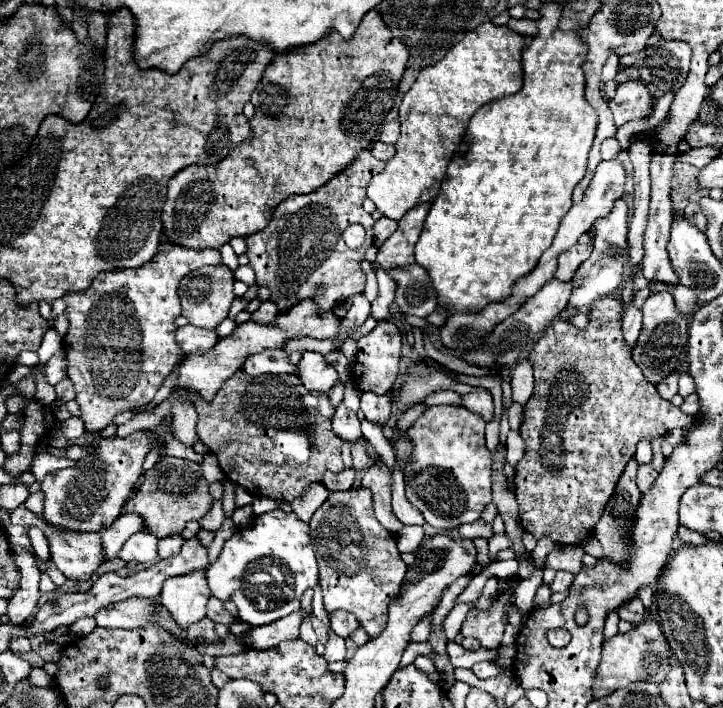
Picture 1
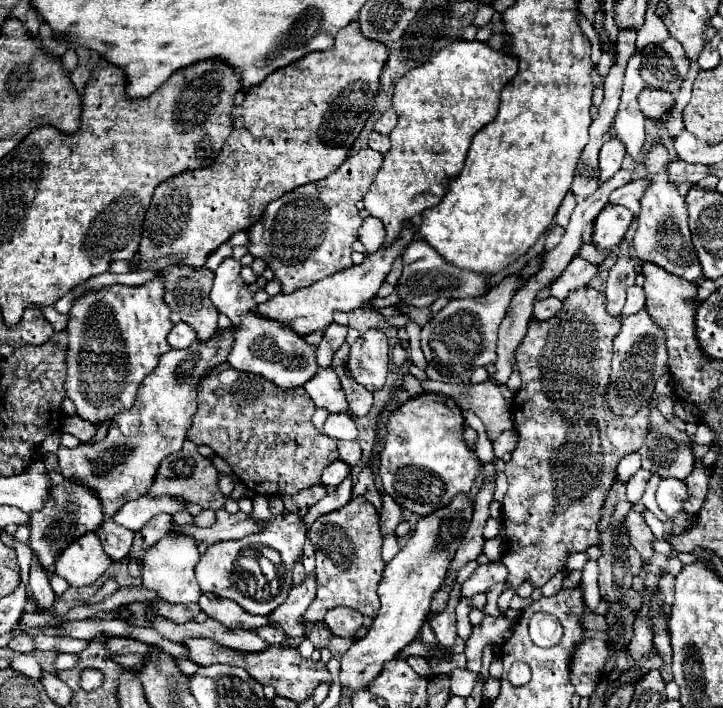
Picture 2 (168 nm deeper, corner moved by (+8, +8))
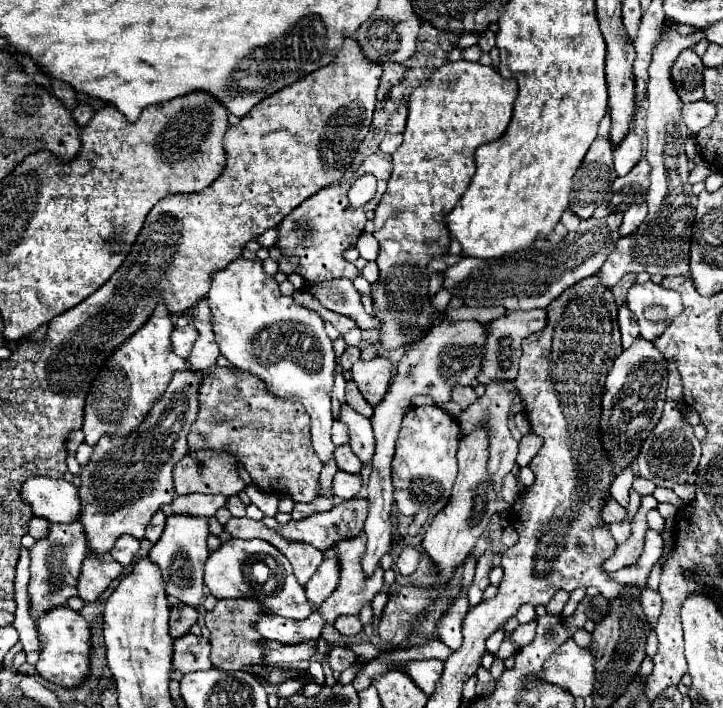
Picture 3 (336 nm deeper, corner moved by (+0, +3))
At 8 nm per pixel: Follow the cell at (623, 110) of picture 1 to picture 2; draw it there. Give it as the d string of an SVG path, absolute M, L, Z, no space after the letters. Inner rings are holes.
M643 88L639 94L639 108L645 118L659 118L667 108L675 104L675 96L671 92L663 90L653 90L653 88Z

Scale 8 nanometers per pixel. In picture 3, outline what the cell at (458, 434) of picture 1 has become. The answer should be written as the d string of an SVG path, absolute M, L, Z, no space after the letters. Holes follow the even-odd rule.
M423 405L413 407L403 417L395 457L391 463L393 477L393 497L399 513L415 515L419 511L427 511L429 515L437 515L449 501L453 481L457 477L457 443L461 437L461 429L453 417L443 413L439 407Z

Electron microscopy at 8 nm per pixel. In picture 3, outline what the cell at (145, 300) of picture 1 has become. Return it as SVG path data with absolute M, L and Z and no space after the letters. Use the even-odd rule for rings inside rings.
M157 305L149 321L107 359L107 365L95 379L85 403L83 433L87 445L97 445L103 435L121 437L131 433L161 399L173 373L187 369L187 361L171 353L171 331L171 315L167 313L165 305Z

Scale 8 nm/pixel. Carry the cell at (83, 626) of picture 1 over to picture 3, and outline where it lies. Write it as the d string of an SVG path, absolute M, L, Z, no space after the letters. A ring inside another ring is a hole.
M179 605L171 609L171 621L169 621L169 633L171 637L181 637L189 633L191 625L197 623L197 609L189 605Z

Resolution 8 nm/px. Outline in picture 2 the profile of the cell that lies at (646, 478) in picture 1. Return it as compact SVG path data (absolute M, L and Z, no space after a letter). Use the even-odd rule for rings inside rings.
M639 468L629 480L627 480L627 498L631 504L637 504L645 492L647 480L649 480L651 472L647 472L645 468Z

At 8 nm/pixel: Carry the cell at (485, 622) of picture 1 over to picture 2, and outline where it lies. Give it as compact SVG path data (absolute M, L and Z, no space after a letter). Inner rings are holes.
M485 616L481 624L473 626L473 632L467 640L467 646L465 646L467 668L471 672L479 672L483 648L487 644L499 644L501 646L503 640L507 640L507 636L511 636L511 626L509 626L509 620L505 616L503 618Z

